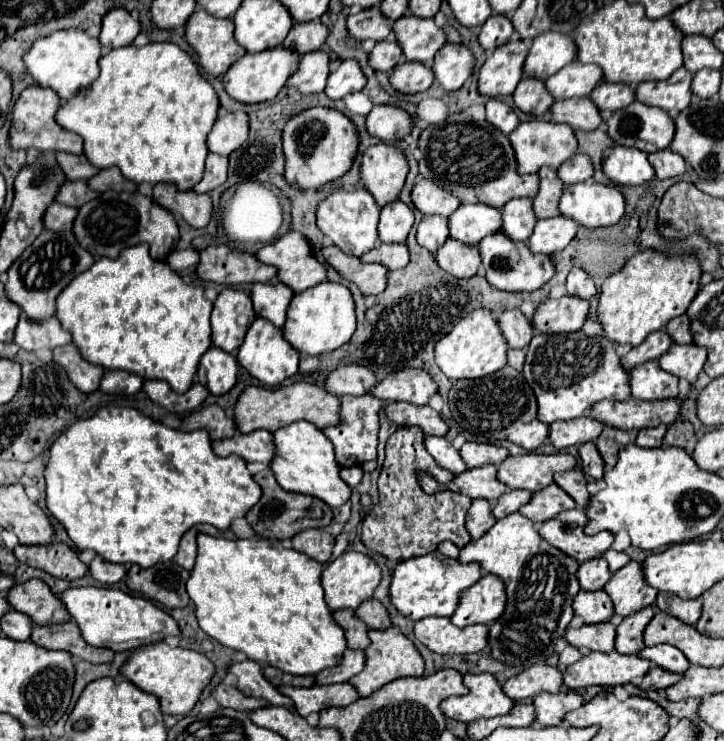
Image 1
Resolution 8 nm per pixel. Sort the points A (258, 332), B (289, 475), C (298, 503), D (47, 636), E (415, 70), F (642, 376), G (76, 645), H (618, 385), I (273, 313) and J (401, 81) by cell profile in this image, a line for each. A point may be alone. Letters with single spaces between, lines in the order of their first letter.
A
B
C
D G
E J
F
H
I

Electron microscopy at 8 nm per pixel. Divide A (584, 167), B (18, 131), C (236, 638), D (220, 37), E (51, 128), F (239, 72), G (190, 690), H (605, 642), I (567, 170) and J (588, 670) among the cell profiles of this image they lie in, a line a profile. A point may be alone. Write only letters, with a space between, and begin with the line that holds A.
A I
B E
C
D
F
G
H
J

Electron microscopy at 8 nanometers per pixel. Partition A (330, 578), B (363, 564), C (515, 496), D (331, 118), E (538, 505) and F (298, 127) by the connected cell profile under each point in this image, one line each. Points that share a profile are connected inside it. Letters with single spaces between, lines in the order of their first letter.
A B
C
D F
E

